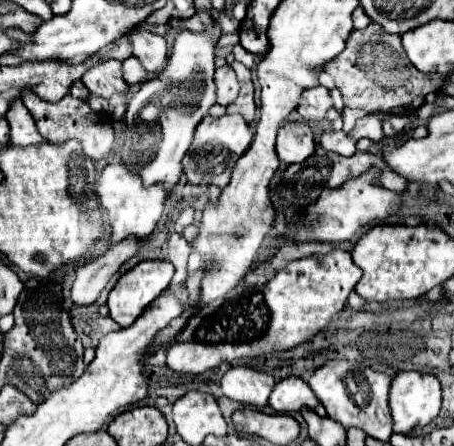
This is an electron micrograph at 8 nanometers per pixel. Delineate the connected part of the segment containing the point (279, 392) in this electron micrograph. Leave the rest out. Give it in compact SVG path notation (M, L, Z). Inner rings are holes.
M301 377L281 379L269 397L269 405L279 413L289 413L289 411L299 411L301 407L311 407L317 415L321 417L325 415L323 405L319 403L311 387Z

